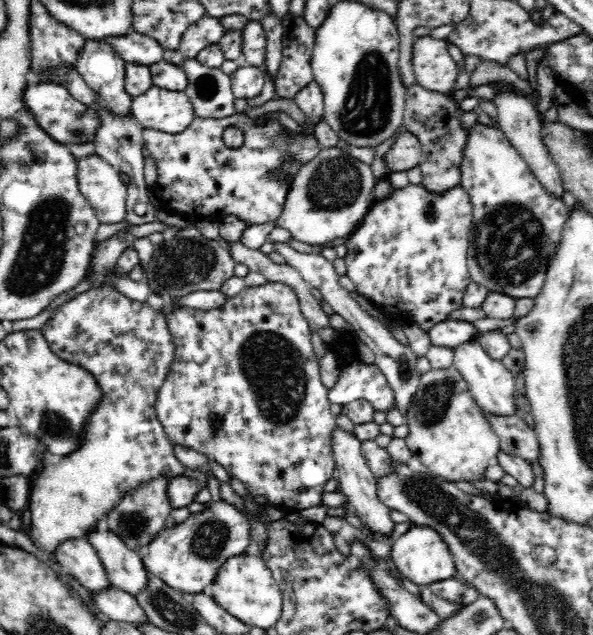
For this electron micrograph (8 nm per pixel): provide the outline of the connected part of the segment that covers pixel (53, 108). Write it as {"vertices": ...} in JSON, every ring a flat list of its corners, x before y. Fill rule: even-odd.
{"vertices":[[30,81,24,88,23,103,24,108,32,113,32,119,36,121,36,125,55,142,68,145,94,141,100,119,92,109,88,109,86,105,72,98,66,87,50,82]]}

